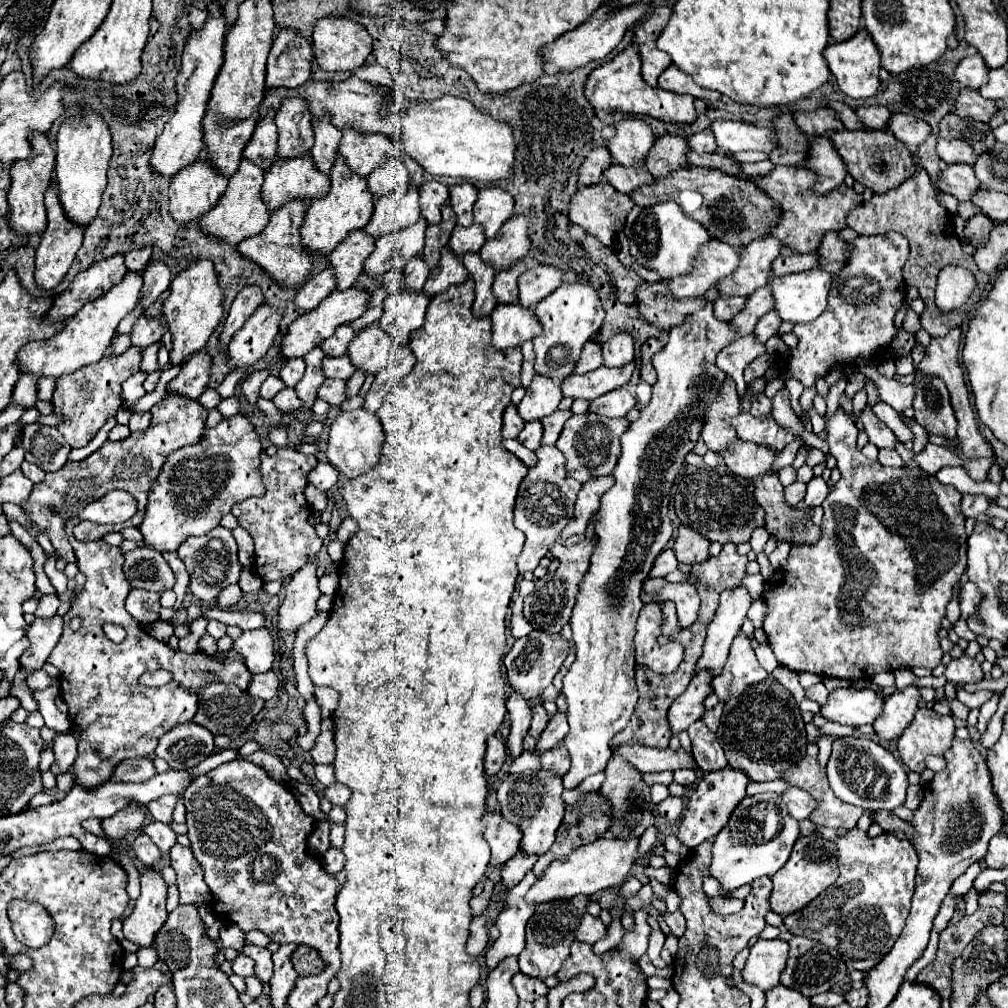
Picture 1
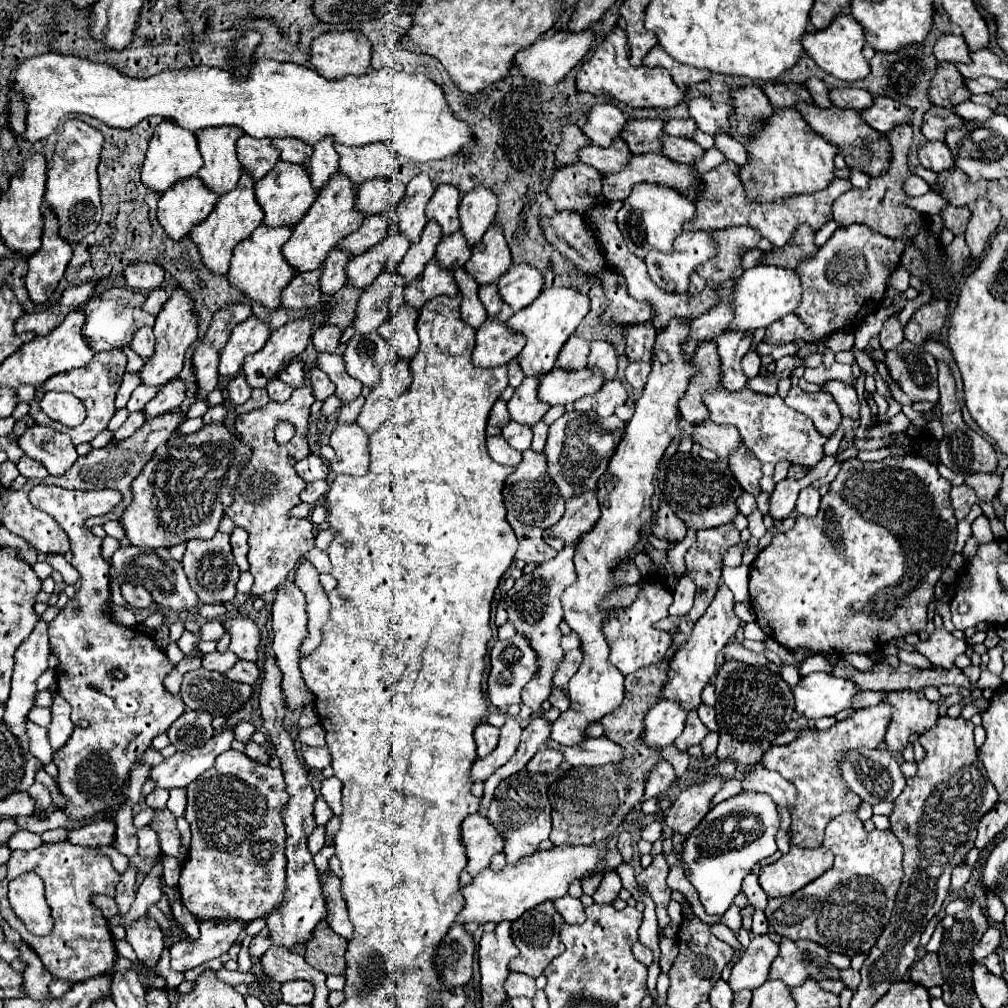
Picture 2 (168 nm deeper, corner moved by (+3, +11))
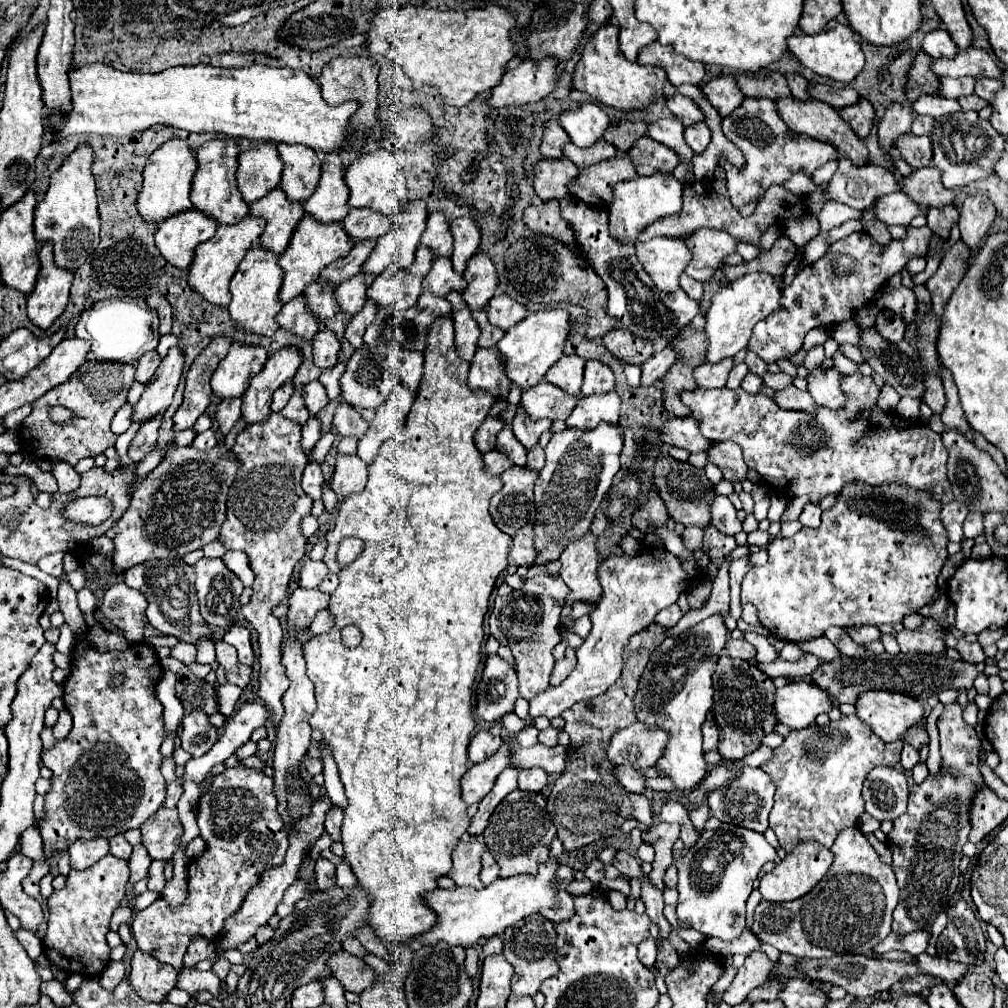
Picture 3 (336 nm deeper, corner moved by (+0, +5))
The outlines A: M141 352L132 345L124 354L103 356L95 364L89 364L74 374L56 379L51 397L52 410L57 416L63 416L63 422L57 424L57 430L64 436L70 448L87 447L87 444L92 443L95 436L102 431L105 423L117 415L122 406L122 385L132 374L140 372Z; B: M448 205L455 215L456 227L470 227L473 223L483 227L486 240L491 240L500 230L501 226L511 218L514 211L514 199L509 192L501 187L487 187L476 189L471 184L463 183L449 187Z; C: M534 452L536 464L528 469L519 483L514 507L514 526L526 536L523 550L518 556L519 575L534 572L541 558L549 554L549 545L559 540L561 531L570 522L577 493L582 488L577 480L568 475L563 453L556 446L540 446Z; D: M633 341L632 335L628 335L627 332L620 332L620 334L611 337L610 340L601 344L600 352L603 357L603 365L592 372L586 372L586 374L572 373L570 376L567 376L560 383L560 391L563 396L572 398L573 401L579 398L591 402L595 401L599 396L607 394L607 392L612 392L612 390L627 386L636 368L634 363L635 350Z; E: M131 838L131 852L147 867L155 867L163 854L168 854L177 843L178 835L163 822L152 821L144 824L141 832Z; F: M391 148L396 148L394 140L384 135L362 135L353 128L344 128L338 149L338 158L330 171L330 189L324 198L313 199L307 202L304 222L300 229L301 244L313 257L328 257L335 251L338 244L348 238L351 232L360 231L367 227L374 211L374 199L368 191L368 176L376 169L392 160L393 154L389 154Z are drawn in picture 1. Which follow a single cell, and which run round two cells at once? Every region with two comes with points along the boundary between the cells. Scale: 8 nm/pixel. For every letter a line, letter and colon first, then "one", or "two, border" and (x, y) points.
A: one
B: two, border (478, 189), (472, 208), (471, 219), (473, 222)
C: one
D: two, border (633, 361), (625, 363), (620, 367), (602, 366)
E: two, border (140, 832), (151, 841), (161, 855)
F: two, border (338, 155), (342, 157), (343, 162), (356, 175), (360, 175), (365, 179)

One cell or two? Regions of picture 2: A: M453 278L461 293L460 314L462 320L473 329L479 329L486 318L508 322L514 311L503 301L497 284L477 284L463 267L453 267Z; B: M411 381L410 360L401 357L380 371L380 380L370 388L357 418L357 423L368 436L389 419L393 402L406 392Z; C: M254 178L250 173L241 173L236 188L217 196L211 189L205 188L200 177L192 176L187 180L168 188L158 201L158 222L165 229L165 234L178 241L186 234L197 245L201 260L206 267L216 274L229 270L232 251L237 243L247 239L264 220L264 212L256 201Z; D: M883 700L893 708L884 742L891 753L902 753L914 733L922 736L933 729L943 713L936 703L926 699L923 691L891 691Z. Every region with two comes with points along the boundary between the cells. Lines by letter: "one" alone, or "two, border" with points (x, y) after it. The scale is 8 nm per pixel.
A: two, border (479, 286), (477, 295), (484, 307), (484, 311), (489, 317)
B: one
C: two, border (219, 196), (209, 213), (190, 230), (190, 233)
D: one

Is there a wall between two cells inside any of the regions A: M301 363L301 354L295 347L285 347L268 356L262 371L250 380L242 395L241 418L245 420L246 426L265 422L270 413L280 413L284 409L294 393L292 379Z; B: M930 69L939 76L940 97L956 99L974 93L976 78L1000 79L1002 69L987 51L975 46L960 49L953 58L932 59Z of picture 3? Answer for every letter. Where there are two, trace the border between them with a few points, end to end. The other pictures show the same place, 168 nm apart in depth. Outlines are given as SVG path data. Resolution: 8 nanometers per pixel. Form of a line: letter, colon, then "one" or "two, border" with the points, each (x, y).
A: two, border (291, 381), (287, 380), (271, 396), (270, 408), (272, 411)
B: two, border (939, 77), (942, 75), (951, 77), (965, 77), (969, 75), (975, 78)

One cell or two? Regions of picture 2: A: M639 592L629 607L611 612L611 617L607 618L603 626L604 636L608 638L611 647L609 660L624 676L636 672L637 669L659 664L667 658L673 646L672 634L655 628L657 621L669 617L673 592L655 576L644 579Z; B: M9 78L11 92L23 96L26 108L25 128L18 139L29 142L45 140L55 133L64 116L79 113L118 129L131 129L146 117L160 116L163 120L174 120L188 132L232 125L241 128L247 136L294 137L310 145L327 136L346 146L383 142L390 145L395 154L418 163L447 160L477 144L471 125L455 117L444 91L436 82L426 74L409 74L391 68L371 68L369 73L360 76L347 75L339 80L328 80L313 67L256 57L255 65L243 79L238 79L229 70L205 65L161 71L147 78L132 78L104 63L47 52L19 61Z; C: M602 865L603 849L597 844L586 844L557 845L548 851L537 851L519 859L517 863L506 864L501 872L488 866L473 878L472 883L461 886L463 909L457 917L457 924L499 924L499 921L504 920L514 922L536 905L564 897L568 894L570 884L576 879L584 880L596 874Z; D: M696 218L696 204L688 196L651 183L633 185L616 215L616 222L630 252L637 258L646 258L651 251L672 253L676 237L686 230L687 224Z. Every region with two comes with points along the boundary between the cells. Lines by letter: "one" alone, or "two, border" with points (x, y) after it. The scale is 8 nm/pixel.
A: one
B: one
C: one
D: one

